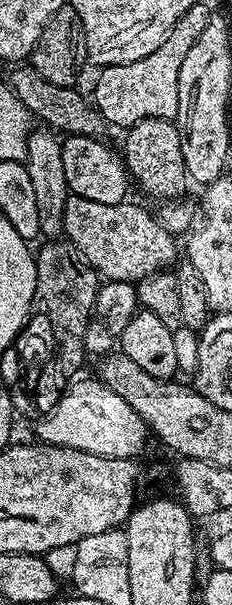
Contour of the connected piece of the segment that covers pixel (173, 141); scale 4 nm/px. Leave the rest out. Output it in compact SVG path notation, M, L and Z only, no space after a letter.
M143 119L128 126L123 148L125 168L134 182L141 184L145 193L160 199L181 199L185 188L191 185L189 172L183 163L183 143L173 121L167 119Z

